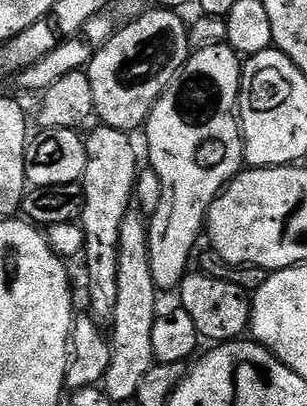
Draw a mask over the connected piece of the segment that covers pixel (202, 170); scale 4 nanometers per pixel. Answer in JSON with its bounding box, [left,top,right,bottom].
[143,42,246,292]

